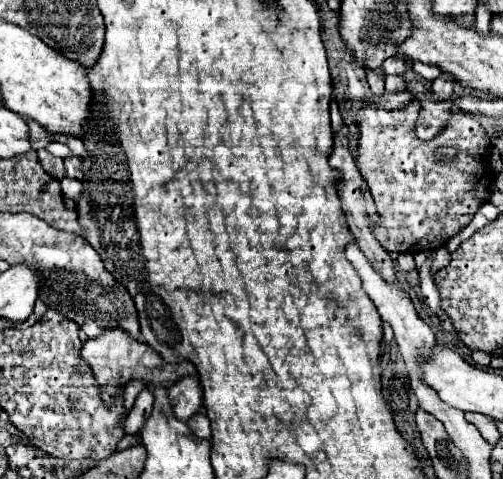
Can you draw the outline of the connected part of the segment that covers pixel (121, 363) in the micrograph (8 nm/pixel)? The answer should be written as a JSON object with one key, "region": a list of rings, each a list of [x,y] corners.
{"region":[[[105,331],[101,337],[97,339],[89,339],[83,349],[81,349],[81,357],[89,363],[89,367],[95,373],[97,385],[101,387],[101,399],[111,405],[119,393],[117,387],[125,387],[129,381],[139,379],[151,385],[163,385],[163,383],[171,383],[171,381],[179,381],[183,377],[195,377],[197,379],[197,371],[193,369],[193,365],[187,361],[179,363],[179,365],[169,365],[165,361],[161,361],[159,353],[153,351],[147,343],[139,343],[133,341],[127,333],[121,331]]]}

